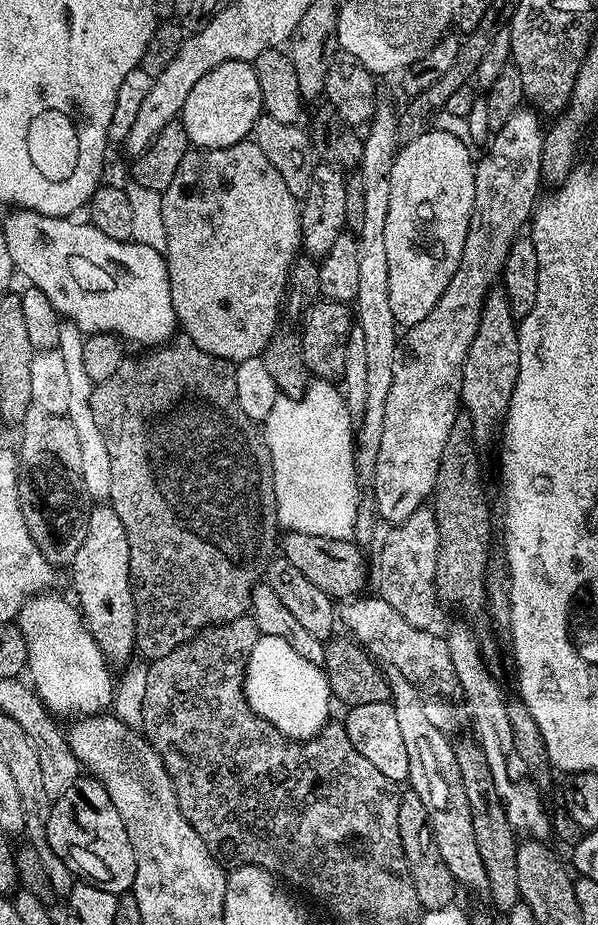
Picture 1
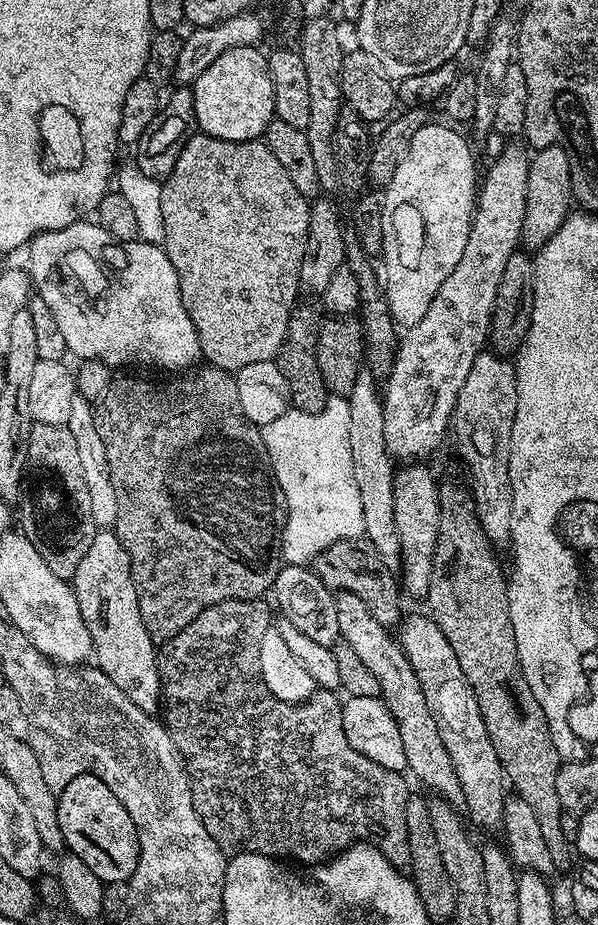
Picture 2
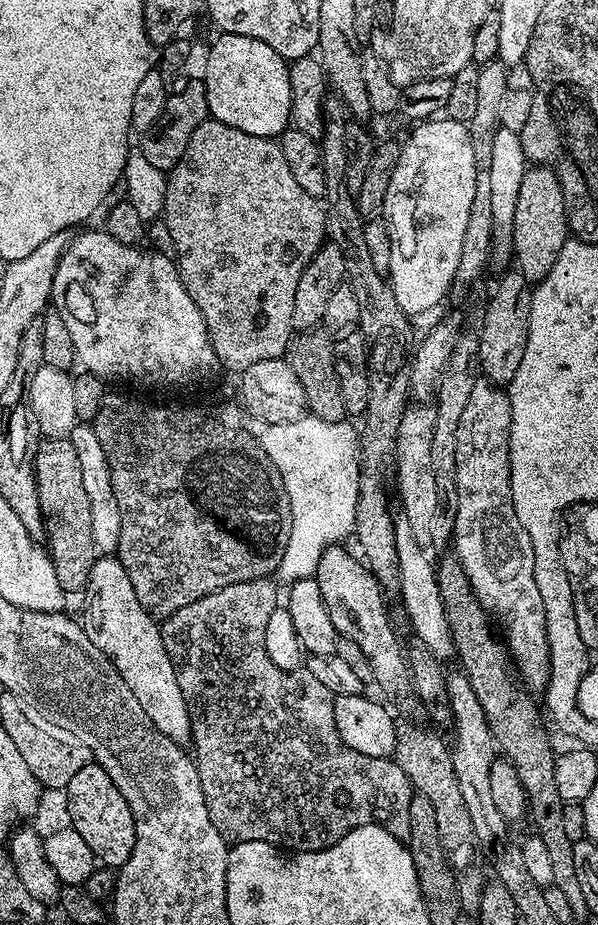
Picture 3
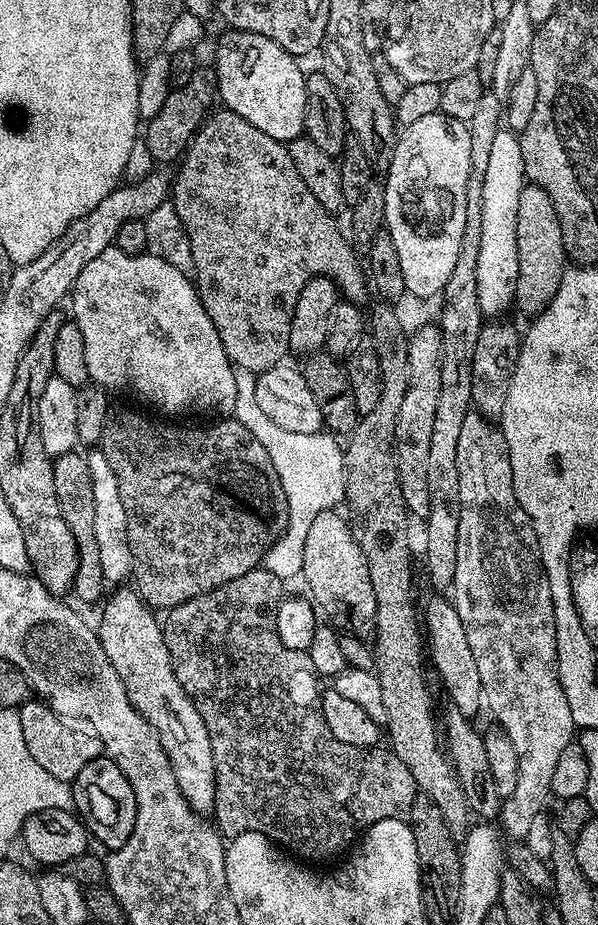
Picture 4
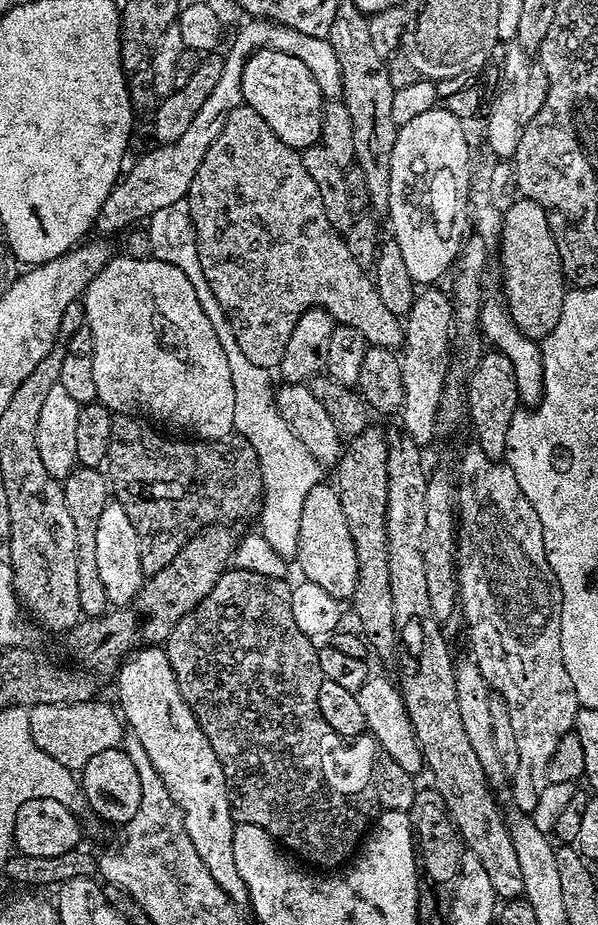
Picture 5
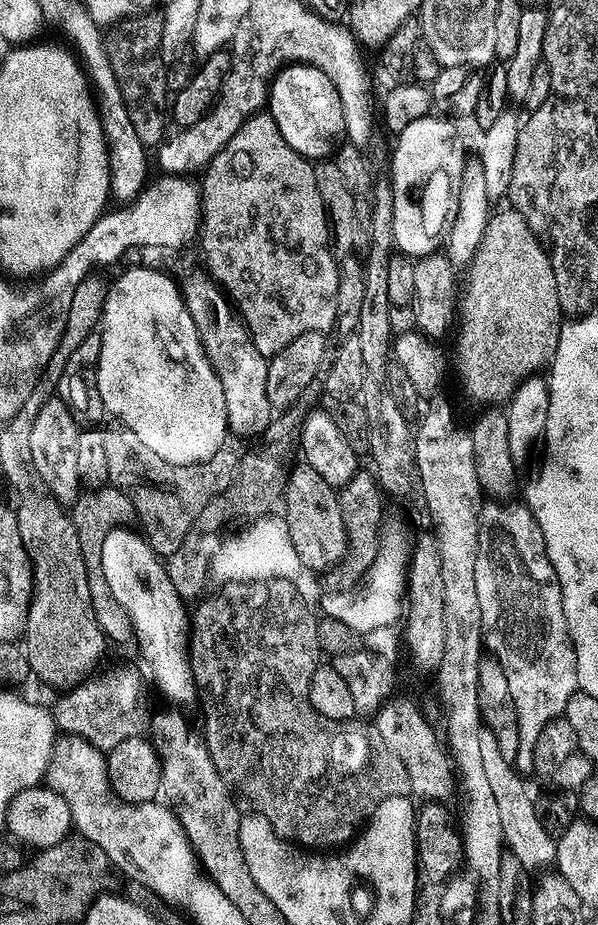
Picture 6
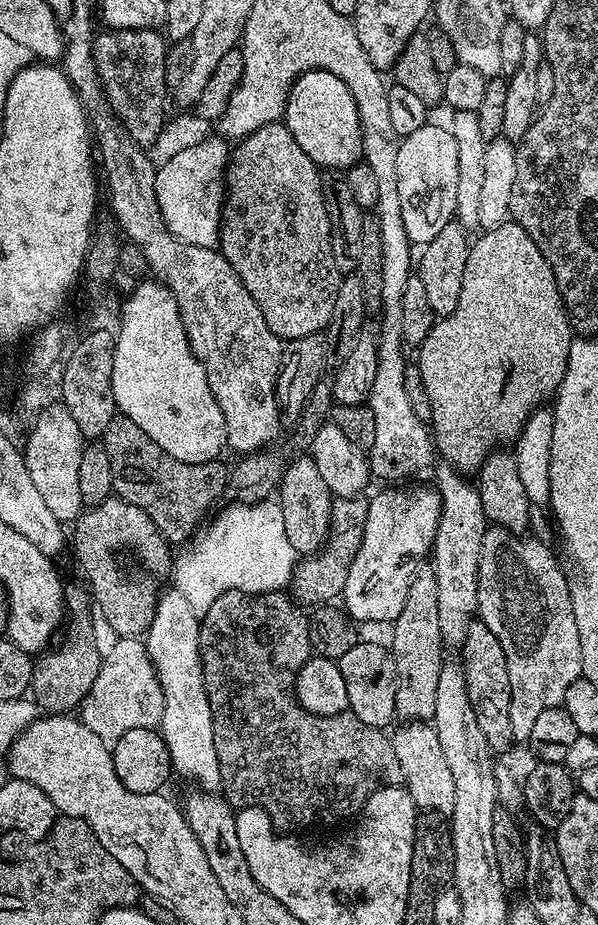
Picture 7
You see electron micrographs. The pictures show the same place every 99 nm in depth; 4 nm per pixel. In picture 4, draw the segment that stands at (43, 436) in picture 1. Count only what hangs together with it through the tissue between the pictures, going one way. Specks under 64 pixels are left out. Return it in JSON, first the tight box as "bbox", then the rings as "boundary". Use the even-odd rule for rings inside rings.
{"bbox":[53,450,106,604],"boundary":[[[73,450],[53,459],[54,494],[58,494],[58,506],[62,506],[62,518],[66,518],[66,526],[70,526],[70,534],[74,534],[74,542],[78,550],[78,570],[72,583],[71,595],[77,596],[84,604],[92,604],[105,595],[106,573],[102,570],[100,540],[94,538],[94,486],[90,478],[90,466],[87,455],[79,456],[78,453],[79,451]]]}

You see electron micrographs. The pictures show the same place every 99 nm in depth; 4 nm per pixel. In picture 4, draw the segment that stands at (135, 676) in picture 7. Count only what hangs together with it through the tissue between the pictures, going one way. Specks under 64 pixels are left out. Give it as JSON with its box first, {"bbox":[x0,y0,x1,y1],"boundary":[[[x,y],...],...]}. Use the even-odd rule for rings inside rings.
{"bbox":[18,698,102,782],"boundary":[[[29,698],[20,705],[18,711],[22,724],[22,738],[26,740],[26,750],[30,750],[30,758],[34,758],[34,762],[38,762],[42,770],[54,774],[54,778],[71,782],[75,780],[78,770],[86,766],[86,762],[102,755],[101,742],[91,731],[81,730],[65,722],[56,713],[51,712],[47,703]]]}

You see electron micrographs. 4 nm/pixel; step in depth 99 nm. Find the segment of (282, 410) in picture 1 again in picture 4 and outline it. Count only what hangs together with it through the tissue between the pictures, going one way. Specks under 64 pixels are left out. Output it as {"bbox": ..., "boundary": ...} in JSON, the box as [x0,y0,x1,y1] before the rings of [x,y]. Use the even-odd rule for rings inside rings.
{"bbox":[234,368,344,582],"boundary":[[[236,368],[234,386],[238,386],[238,398],[234,418],[270,454],[270,462],[274,462],[274,470],[280,479],[285,500],[288,503],[288,521],[286,530],[268,548],[264,555],[262,567],[285,582],[299,577],[303,573],[302,550],[306,550],[306,534],[314,523],[314,518],[323,512],[331,512],[336,503],[344,500],[344,449],[341,441],[333,433],[321,430],[310,434],[306,442],[301,442],[290,430],[282,430],[275,422],[270,422],[266,414],[258,406],[258,398],[254,398],[254,386],[257,373]]]}

